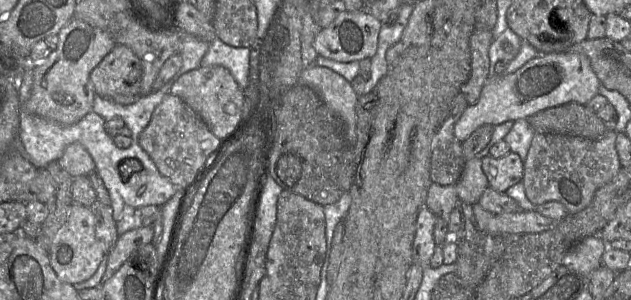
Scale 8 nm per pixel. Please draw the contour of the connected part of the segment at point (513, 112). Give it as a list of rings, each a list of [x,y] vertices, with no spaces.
[[[572,52],[541,54],[507,75],[491,75],[485,82],[479,100],[469,105],[454,126],[454,135],[462,143],[478,127],[506,121],[527,119],[538,111],[577,102],[586,105],[599,92],[601,85],[587,56]]]

